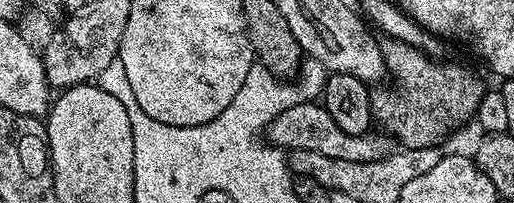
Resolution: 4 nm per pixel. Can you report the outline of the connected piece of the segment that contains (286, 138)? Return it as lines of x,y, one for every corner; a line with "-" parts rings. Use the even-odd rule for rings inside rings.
305,101
296,107
288,107
288,111
276,115
276,119
268,130
268,140
271,145
283,151
307,149
316,151
316,155
328,155
328,159
348,159
352,163
372,163
389,157
396,149
395,142
389,136
377,132
348,135
348,131
340,131
332,115
328,115
325,104

